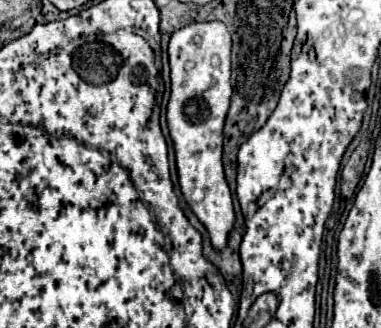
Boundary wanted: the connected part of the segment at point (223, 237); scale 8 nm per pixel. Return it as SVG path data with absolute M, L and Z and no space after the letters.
M198 22L176 30L168 44L170 100L166 120L174 142L180 192L206 226L214 248L224 248L234 226L232 194L222 168L222 128L230 108L230 30L224 22Z

